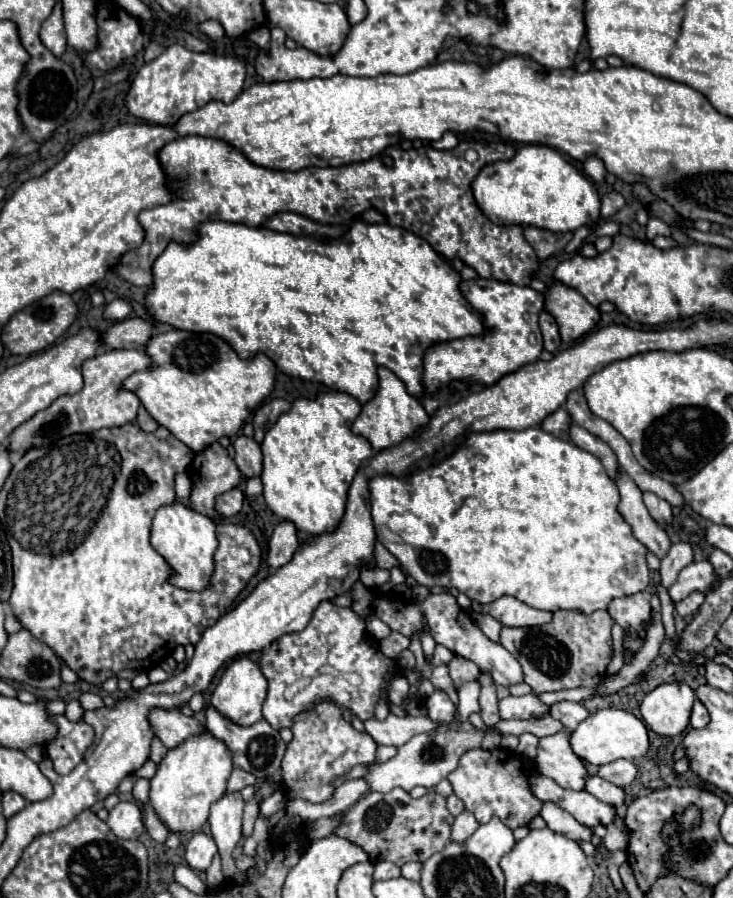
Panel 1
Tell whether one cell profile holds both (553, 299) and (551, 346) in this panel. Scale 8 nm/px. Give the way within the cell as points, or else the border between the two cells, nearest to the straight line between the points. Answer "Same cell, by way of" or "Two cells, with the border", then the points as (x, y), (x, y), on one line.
Two cells, with the border (543, 311), (548, 312), (548, 314), (551, 314), (554, 317), (554, 320), (556, 321), (556, 324), (559, 328), (561, 343)

